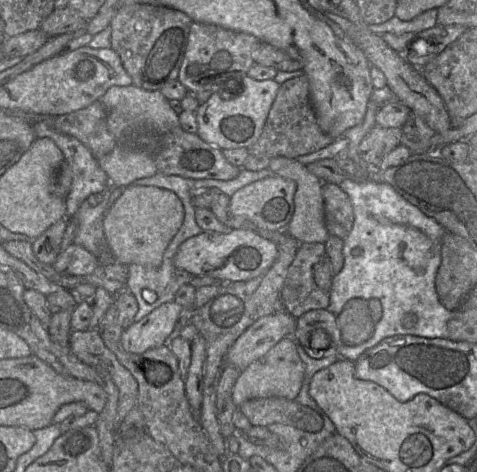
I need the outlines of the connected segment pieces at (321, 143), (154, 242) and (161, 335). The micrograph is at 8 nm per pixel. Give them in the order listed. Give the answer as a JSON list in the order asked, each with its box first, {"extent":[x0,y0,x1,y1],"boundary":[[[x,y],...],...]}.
[{"extent":[243,74,333,171],"boundary":[[[302,74],[280,85],[260,137],[248,148],[248,157],[243,168],[259,171],[268,168],[272,158],[282,156],[296,159],[299,156],[323,149],[332,142],[333,138],[325,134],[317,124],[310,102],[308,79]]]},{"extent":[103,185,183,268],"boundary":[[[128,185],[103,216],[104,237],[118,263],[158,268],[183,217],[183,204],[174,192],[152,186]]]},{"extent":[121,301,183,354],"boundary":[[[174,301],[163,303],[140,321],[127,327],[121,334],[123,349],[129,353],[141,354],[162,346],[183,309]]]}]

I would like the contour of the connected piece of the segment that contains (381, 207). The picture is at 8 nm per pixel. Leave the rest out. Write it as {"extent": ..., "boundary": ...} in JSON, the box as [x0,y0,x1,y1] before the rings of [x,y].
{"extent":[327,178,453,362],"boundary":[[[347,178],[339,184],[339,187],[346,193],[353,205],[354,223],[348,236],[343,239],[344,265],[341,271],[332,278],[327,309],[333,314],[338,314],[351,298],[378,299],[382,306],[382,317],[374,324],[373,334],[367,341],[356,346],[342,343],[338,347],[337,354],[354,362],[365,350],[395,335],[446,339],[447,323],[453,317],[453,312],[447,310],[439,301],[435,279],[441,264],[441,241],[444,234],[449,231],[406,201],[389,184],[355,181]]]}

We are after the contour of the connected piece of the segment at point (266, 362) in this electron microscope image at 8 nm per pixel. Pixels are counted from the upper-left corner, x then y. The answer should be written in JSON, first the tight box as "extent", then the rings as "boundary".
{"extent":[232,337,304,407],"boundary":[[[285,337],[240,372],[232,389],[233,403],[239,407],[248,400],[267,397],[294,400],[301,389],[303,377],[304,365],[297,354],[296,342],[291,337]]]}

